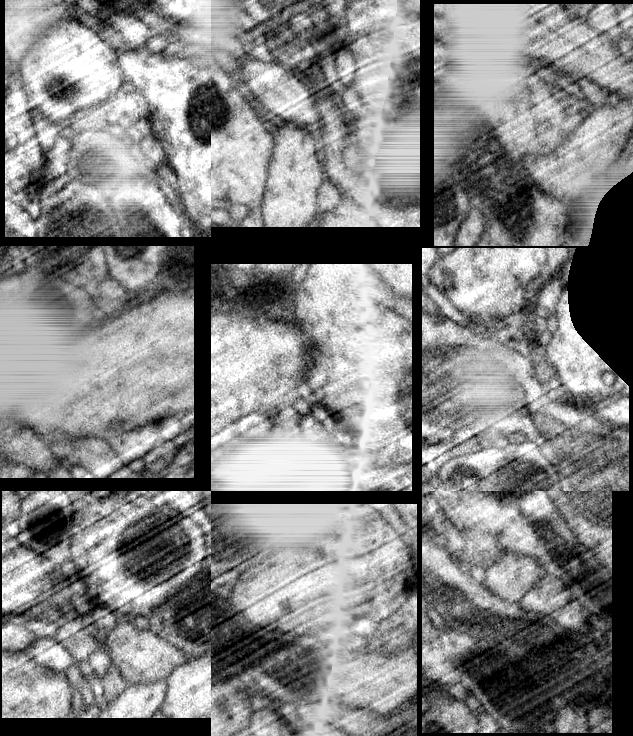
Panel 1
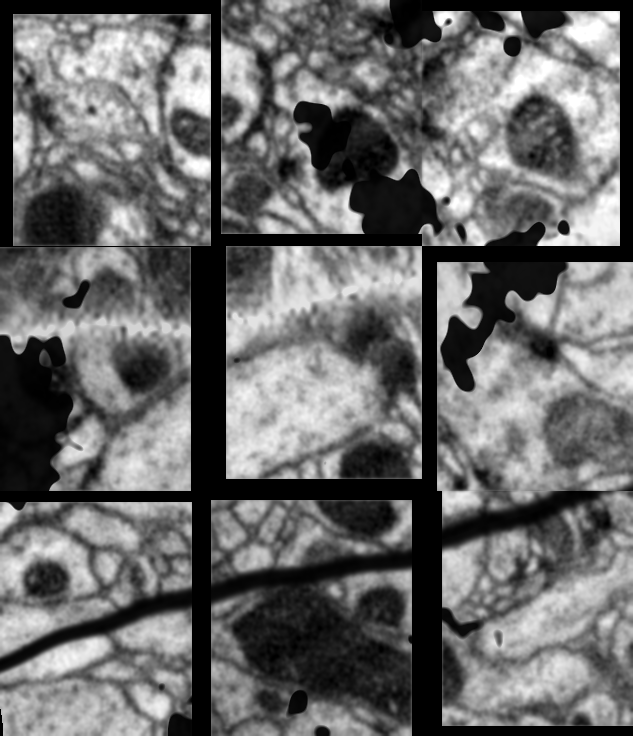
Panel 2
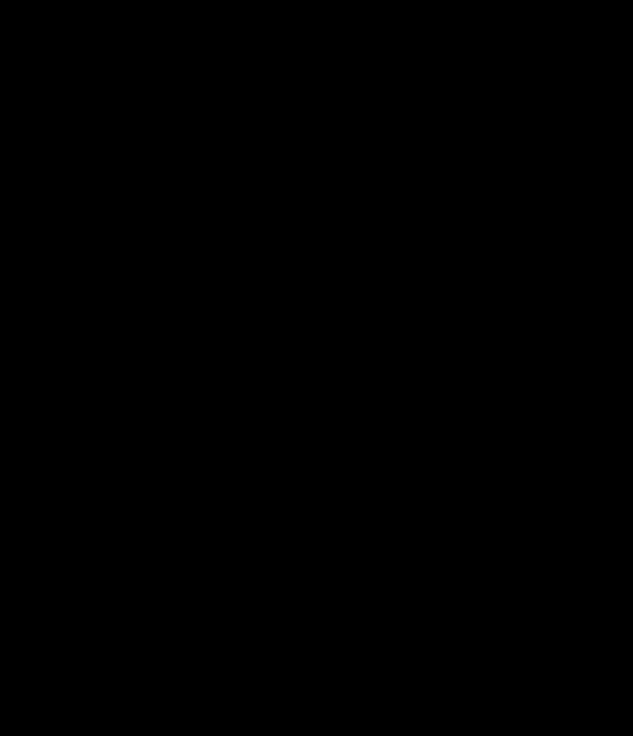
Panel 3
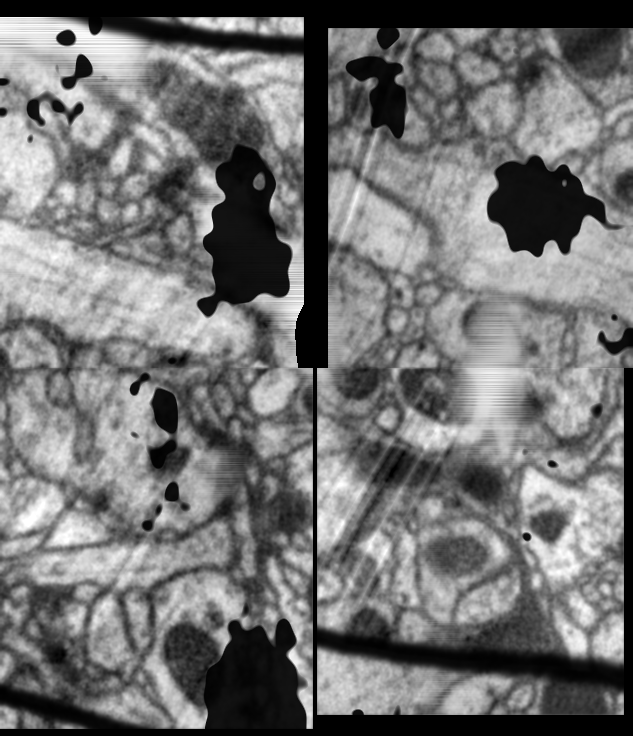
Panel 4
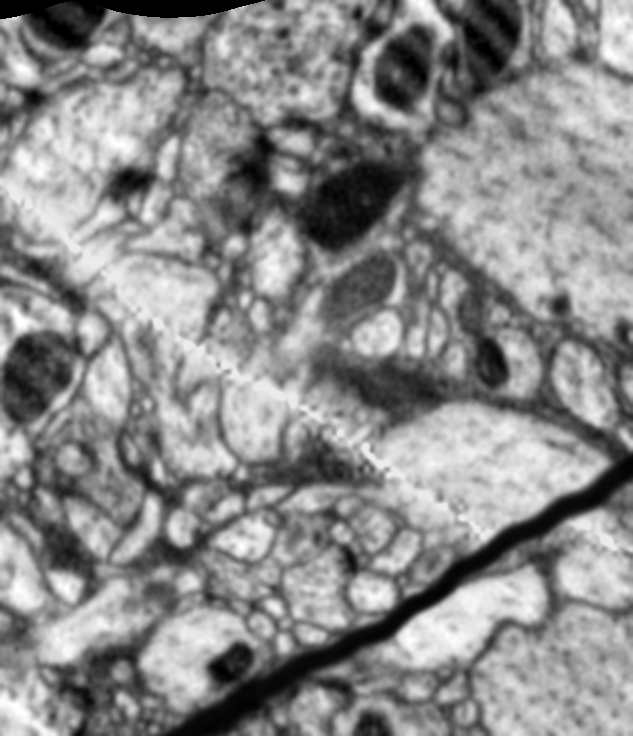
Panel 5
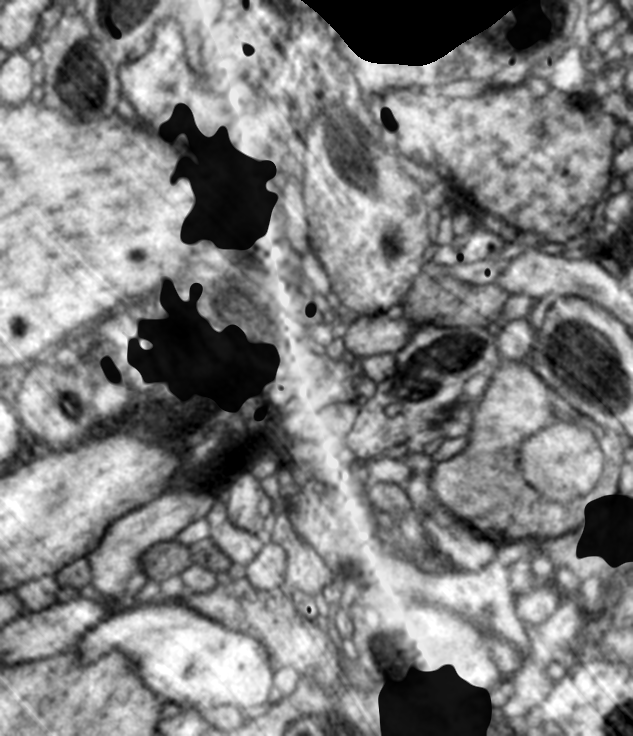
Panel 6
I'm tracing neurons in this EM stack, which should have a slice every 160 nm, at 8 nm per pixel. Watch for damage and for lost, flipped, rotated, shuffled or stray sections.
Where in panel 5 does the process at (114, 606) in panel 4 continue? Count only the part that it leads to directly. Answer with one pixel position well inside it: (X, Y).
(104, 400)

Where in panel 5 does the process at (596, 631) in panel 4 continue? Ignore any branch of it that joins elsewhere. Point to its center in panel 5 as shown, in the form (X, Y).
(252, 429)

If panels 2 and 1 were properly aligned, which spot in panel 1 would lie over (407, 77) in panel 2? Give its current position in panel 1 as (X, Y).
(266, 44)

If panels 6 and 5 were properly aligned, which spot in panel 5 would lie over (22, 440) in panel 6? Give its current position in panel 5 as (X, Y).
(557, 402)

